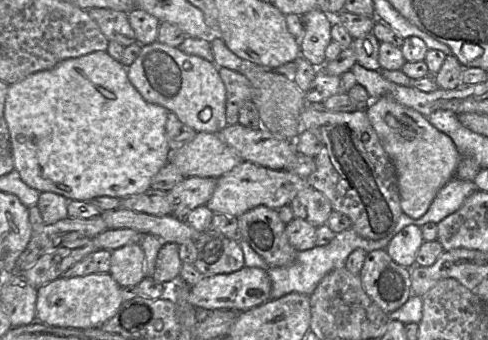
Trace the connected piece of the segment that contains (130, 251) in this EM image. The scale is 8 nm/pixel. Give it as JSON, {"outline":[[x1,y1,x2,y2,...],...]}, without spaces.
{"outline":[[128,244,112,251,109,274,120,287,137,286,146,278,145,254,140,244]]}

